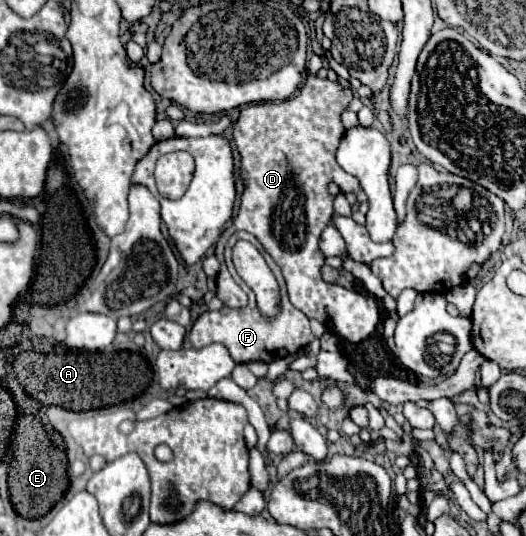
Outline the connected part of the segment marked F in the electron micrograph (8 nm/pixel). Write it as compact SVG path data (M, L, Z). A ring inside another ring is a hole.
M235 231L235 233L231 235L231 239L229 239L229 243L227 243L227 247L225 247L225 263L227 263L227 267L229 267L233 279L235 279L235 281L241 285L241 289L249 295L249 303L247 303L247 307L243 307L243 309L219 309L219 311L205 311L205 313L201 313L201 315L197 317L197 321L193 323L191 333L189 333L189 341L191 341L191 345L193 345L195 349L207 347L207 345L211 345L211 343L221 343L221 345L225 345L225 347L229 349L231 359L235 359L237 363L249 363L249 361L271 363L271 361L275 361L275 359L283 359L283 357L287 357L287 355L293 355L293 353L297 353L301 347L307 347L309 343L313 343L315 337L313 337L313 333L311 333L311 329L309 329L309 319L289 301L287 289L285 289L285 281L283 281L283 275L281 275L279 265L271 259L271 255L263 249L263 245L261 245L251 233L247 233L247 231ZM239 239L245 239L245 241L253 243L253 245L259 249L259 253L265 257L267 265L271 267L271 271L275 273L275 277L277 277L277 281L279 281L279 287L281 287L281 307L283 307L283 311L281 311L281 315L275 317L273 321L267 321L267 319L259 313L259 309L257 309L257 305L255 305L255 295L253 295L253 291L251 291L251 289L245 285L245 281L237 275L237 271L235 271L235 267L233 267L233 263L231 263L231 243L235 243L235 241L239 241Z

